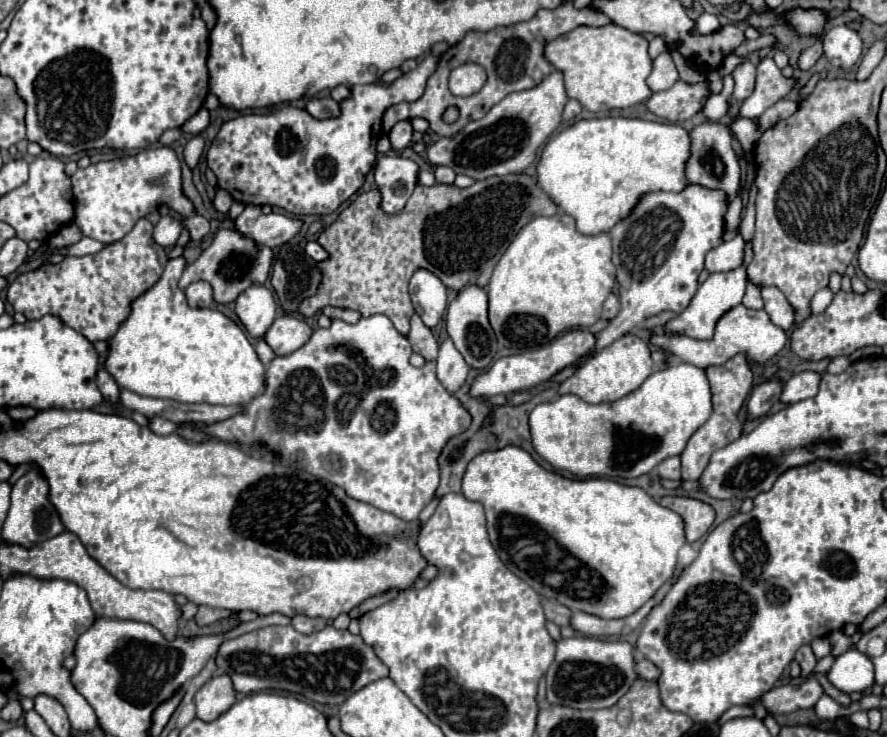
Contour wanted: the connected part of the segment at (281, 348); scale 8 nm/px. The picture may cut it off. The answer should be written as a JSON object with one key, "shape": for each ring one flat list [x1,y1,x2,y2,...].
{"shape":[[282,314,274,320,264,340,276,356,286,356,302,348,310,340,310,334,312,328,304,322,304,318,298,318,294,314]]}

